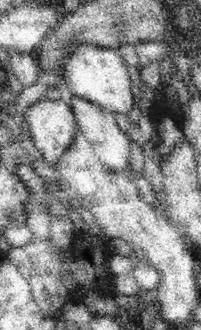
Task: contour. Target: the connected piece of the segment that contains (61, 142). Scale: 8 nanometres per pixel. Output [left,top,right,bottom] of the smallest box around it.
[29,94,81,165]

